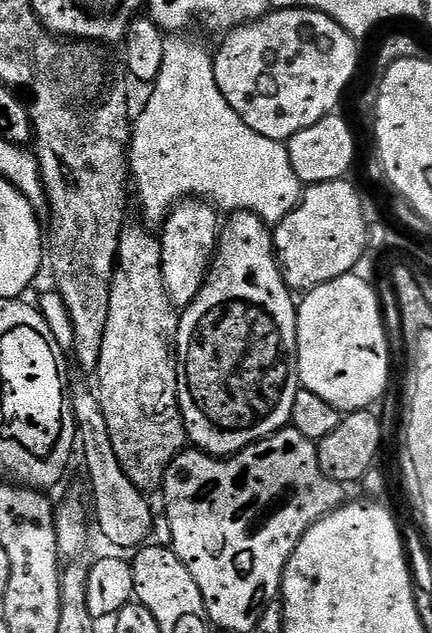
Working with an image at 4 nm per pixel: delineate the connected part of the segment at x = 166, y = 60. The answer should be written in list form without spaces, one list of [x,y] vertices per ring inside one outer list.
[[[168,34],[164,38],[164,53],[162,54],[162,70],[156,76],[154,83],[151,85],[152,93],[148,96],[148,101],[144,104],[144,113],[140,117],[135,117],[134,127],[132,129],[132,138],[128,150],[128,162],[130,165],[130,180],[134,185],[134,196],[140,199],[140,204],[144,207],[144,216],[149,220],[149,225],[163,225],[168,219],[168,213],[176,207],[177,204],[189,199],[199,198],[213,206],[221,213],[235,214],[237,212],[252,212],[255,216],[259,216],[265,224],[275,226],[279,224],[282,218],[286,218],[286,214],[290,214],[296,209],[302,195],[302,185],[298,174],[294,174],[294,166],[290,166],[290,154],[287,147],[279,140],[271,140],[262,134],[258,134],[254,130],[250,130],[250,126],[246,126],[246,122],[242,122],[242,118],[230,106],[230,102],[226,102],[226,98],[222,94],[222,90],[218,90],[218,82],[214,78],[214,59],[211,51],[207,52],[194,37],[188,36],[192,34]]]

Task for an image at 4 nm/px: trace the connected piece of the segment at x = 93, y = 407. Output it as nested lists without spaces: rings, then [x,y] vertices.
[[[71,379],[69,381],[69,396],[72,399],[72,413],[75,414],[80,451],[82,450],[84,454],[84,464],[90,478],[95,525],[97,522],[103,538],[110,545],[116,547],[113,549],[137,549],[150,538],[148,536],[154,524],[152,508],[148,502],[149,497],[138,490],[134,486],[134,482],[131,482],[125,471],[122,470],[118,456],[114,453],[109,426],[106,424],[105,415],[102,414],[99,395],[93,390],[93,387],[91,390],[86,381]]]

